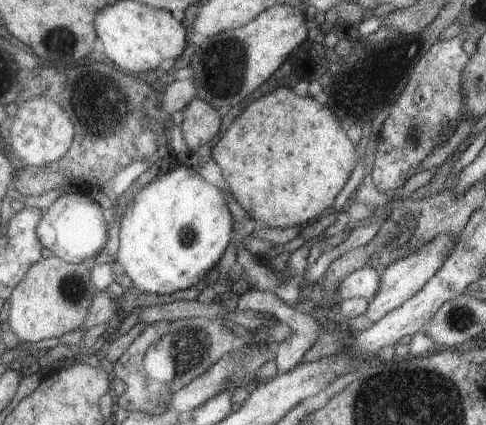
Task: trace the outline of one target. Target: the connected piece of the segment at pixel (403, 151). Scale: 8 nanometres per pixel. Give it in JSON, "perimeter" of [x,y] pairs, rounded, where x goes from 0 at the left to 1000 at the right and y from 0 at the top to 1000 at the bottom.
{"perimeter":[[[936,85],[920,94],[899,94],[866,129],[866,139],[858,141],[850,172],[842,176],[833,198],[833,209],[825,212],[819,231],[807,242],[800,271],[788,285],[776,318],[772,372],[761,402],[765,431],[776,449],[792,454],[825,440],[844,414],[842,407],[854,402],[895,346],[909,341],[953,280],[949,266],[957,261],[957,238],[949,224],[949,158],[957,158],[961,139],[965,132],[953,120],[949,85]]]}

